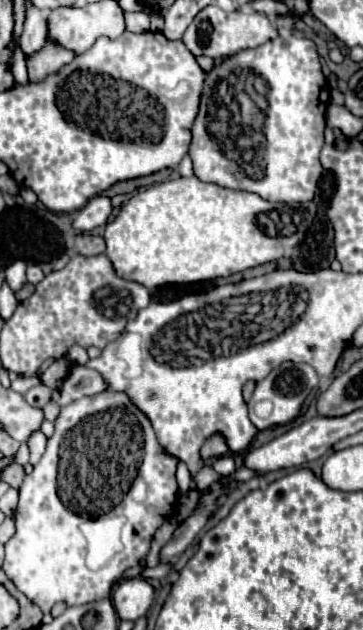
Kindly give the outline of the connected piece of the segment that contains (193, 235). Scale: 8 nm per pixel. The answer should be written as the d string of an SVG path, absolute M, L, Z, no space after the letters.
M178 177L140 189L120 207L114 221L104 229L106 257L112 261L118 277L124 277L124 281L136 281L146 289L156 289L166 283L198 283L228 277L284 257L288 247L294 247L304 239L314 217L316 205L312 201L294 209L282 203L264 201L256 193L204 183L198 177Z

